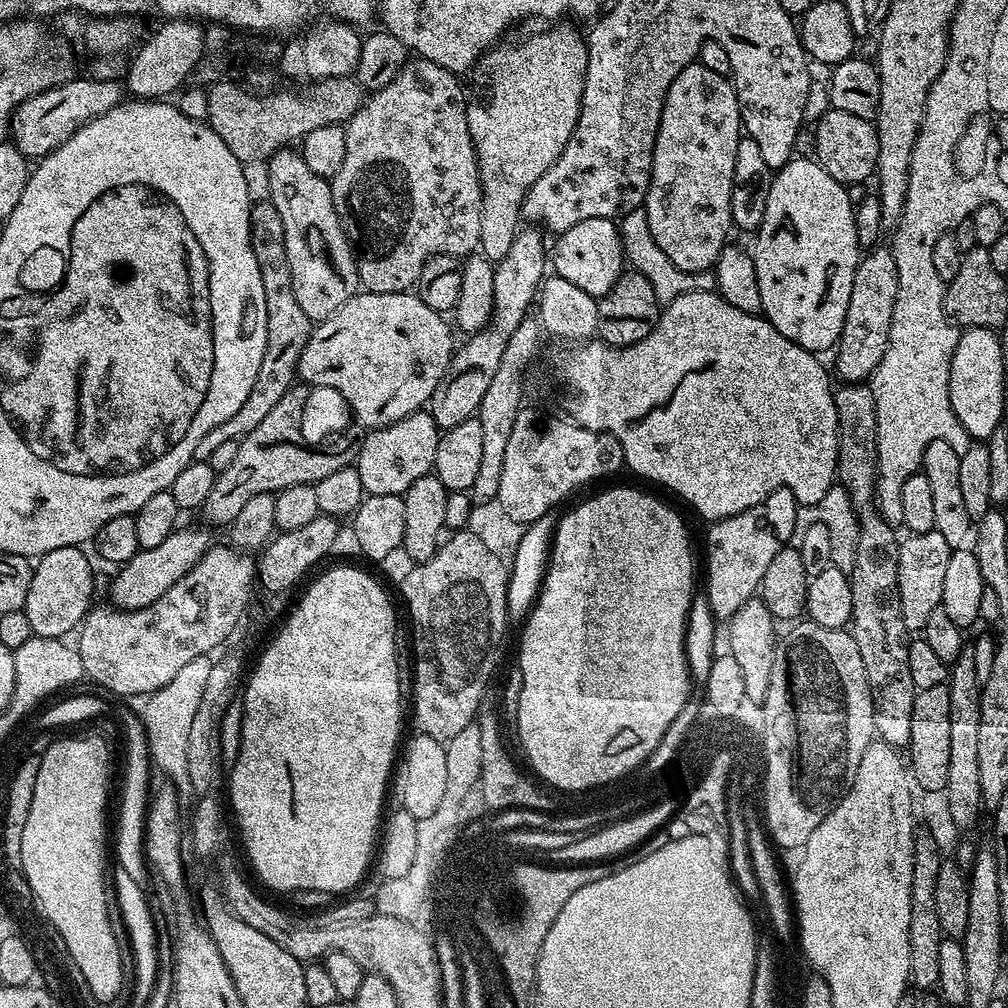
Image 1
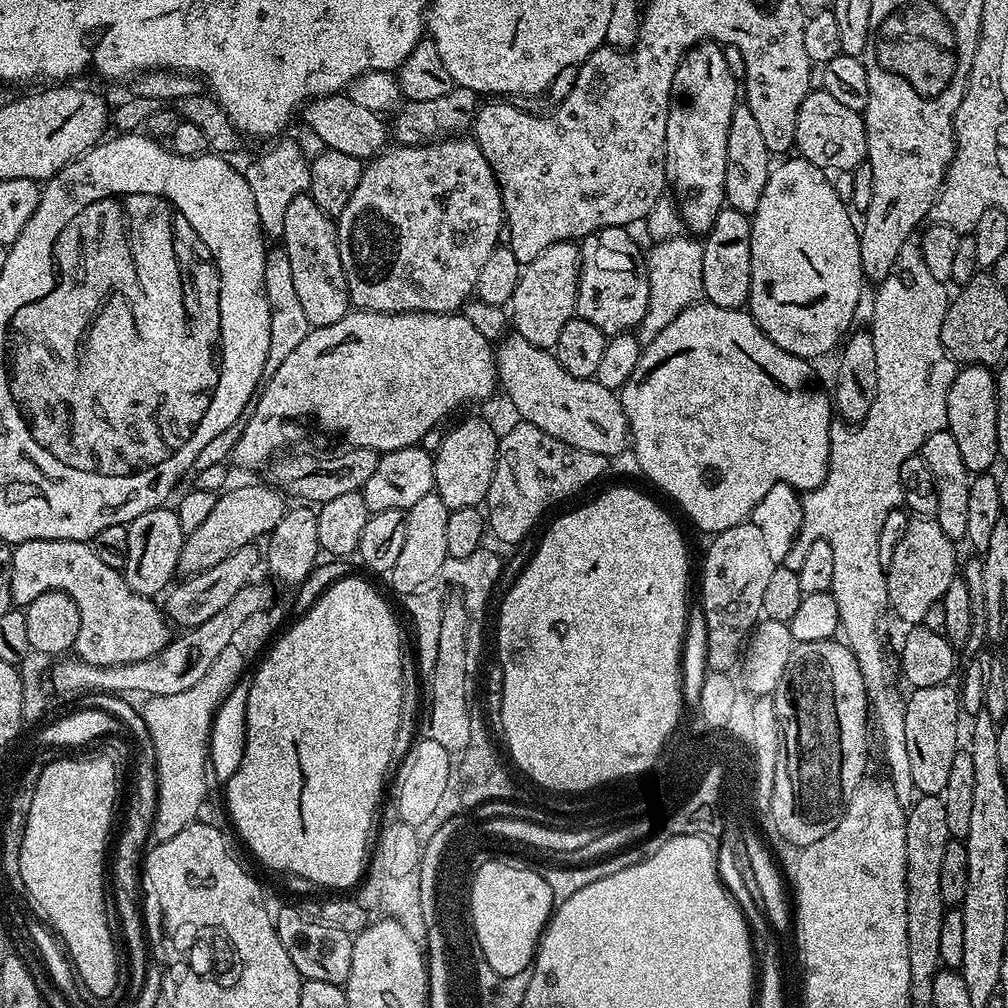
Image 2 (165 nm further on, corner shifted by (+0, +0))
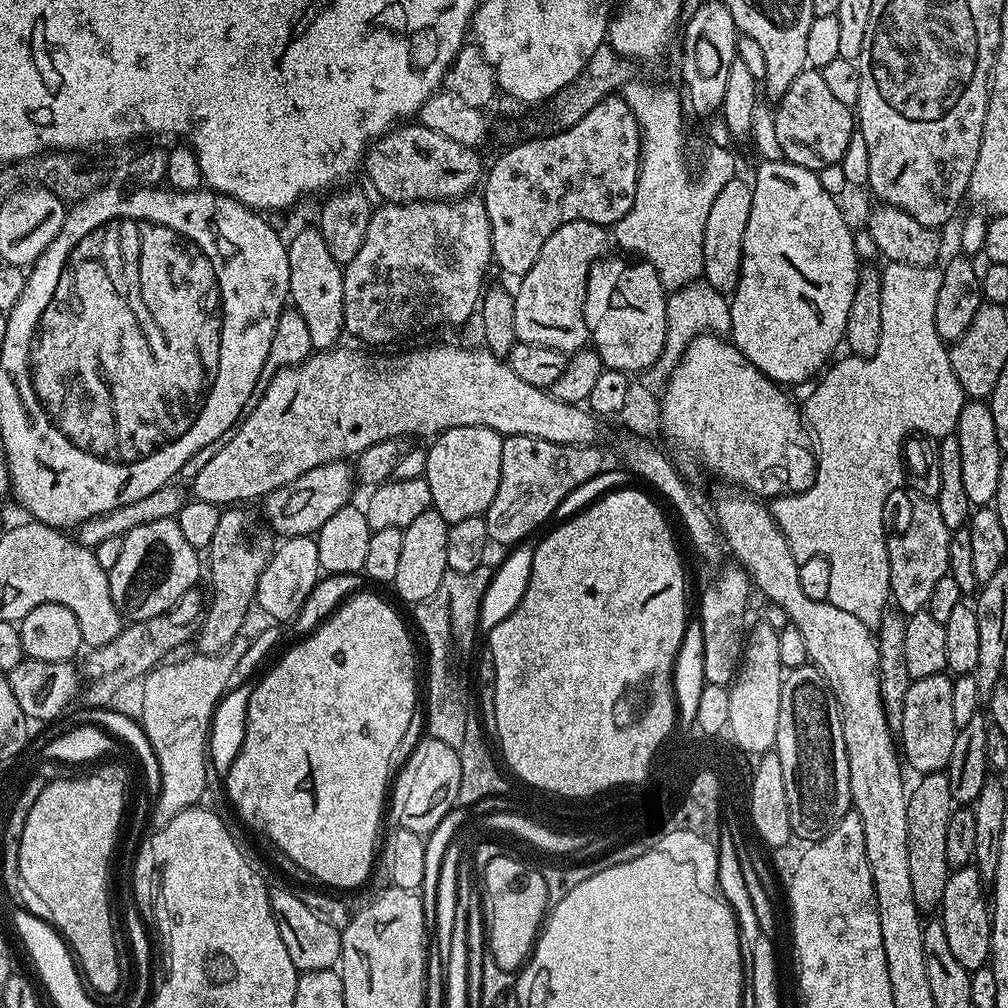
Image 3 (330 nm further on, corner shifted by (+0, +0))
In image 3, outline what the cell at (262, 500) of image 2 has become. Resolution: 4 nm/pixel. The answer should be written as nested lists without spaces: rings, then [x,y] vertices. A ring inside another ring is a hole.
[[[347,463],[314,466],[314,470],[306,470],[302,478],[294,478],[294,482],[263,497],[263,515],[266,517],[266,523],[280,538],[312,536],[319,532],[322,526],[326,526],[327,520],[338,514],[338,510],[349,507],[352,484],[354,485],[354,472]]]

